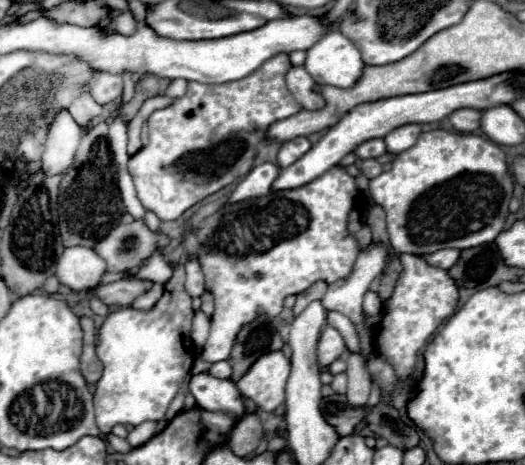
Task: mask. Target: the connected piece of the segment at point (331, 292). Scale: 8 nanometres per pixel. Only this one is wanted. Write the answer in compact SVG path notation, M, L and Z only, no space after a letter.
M372 243L366 251L362 251L362 253L358 255L352 273L350 273L348 277L340 279L340 281L330 283L326 295L322 297L322 305L324 305L328 311L338 311L338 313L346 315L346 317L354 323L354 327L356 327L356 331L358 331L358 337L360 337L360 353L362 353L364 359L368 359L370 353L372 353L372 335L370 335L370 331L368 331L368 327L366 327L366 323L364 323L362 297L364 297L364 293L368 291L370 283L384 271L386 261L388 261L388 249L386 249L384 245L374 245L374 243Z

